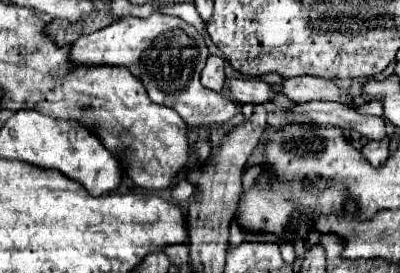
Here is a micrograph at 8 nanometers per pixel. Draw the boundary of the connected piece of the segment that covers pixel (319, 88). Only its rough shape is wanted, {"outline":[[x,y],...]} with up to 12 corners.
{"outline":[[321,77],[285,79],[283,95],[297,103],[353,103],[353,95]]}

